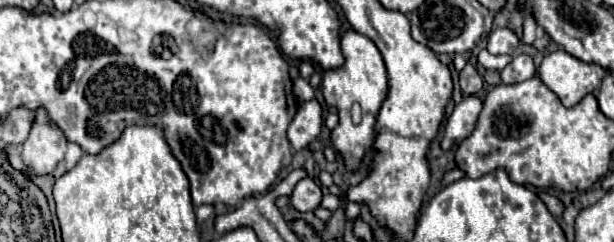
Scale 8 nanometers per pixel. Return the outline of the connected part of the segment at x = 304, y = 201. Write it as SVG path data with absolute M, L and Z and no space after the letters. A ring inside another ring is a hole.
M303 178L297 182L293 194L291 194L291 206L297 212L311 212L321 202L321 188L313 178Z

